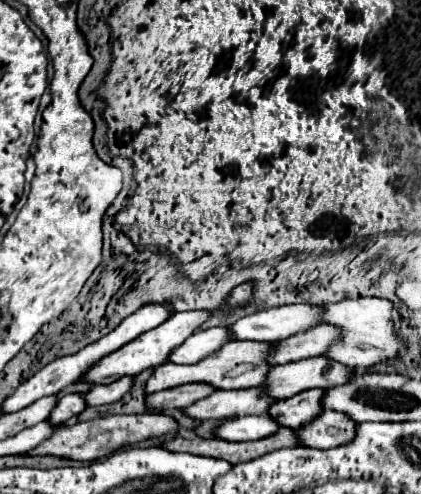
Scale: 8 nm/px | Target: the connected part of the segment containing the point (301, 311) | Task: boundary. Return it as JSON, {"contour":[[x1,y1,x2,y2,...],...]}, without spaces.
{"contour":[[291,304,267,308,257,314,239,318,231,324,231,334,235,340,253,340,253,342,275,342,289,338,297,332,305,332,321,324,319,306,309,304]]}

